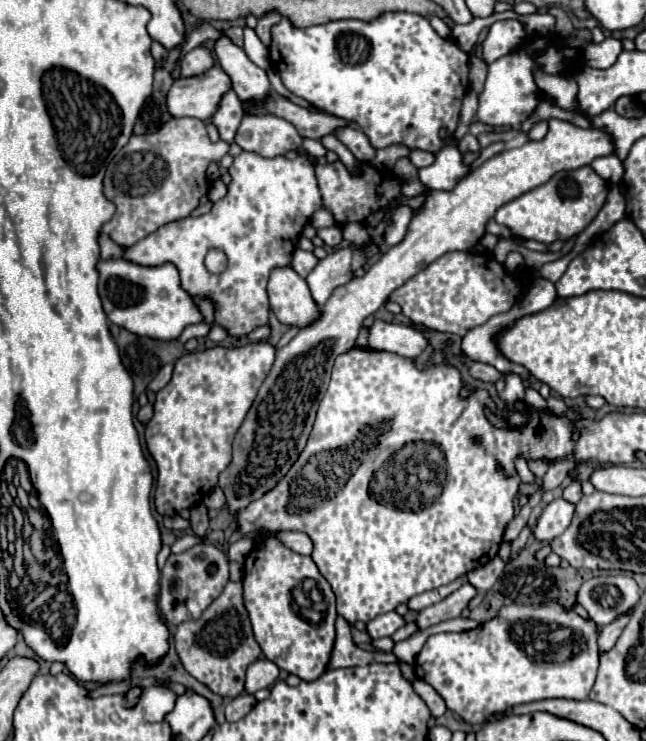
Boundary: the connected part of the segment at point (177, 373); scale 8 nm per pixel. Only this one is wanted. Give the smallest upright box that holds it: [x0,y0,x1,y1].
[144,342,276,516]

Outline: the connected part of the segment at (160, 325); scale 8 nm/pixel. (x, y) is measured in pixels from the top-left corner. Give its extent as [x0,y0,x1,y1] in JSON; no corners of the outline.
[96,260,202,340]

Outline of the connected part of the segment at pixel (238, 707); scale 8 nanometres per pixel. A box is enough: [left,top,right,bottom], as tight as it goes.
[226,694,256,722]

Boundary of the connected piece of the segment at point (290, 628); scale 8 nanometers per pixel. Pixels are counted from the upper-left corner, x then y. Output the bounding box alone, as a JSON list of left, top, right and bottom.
[242,538,336,682]

